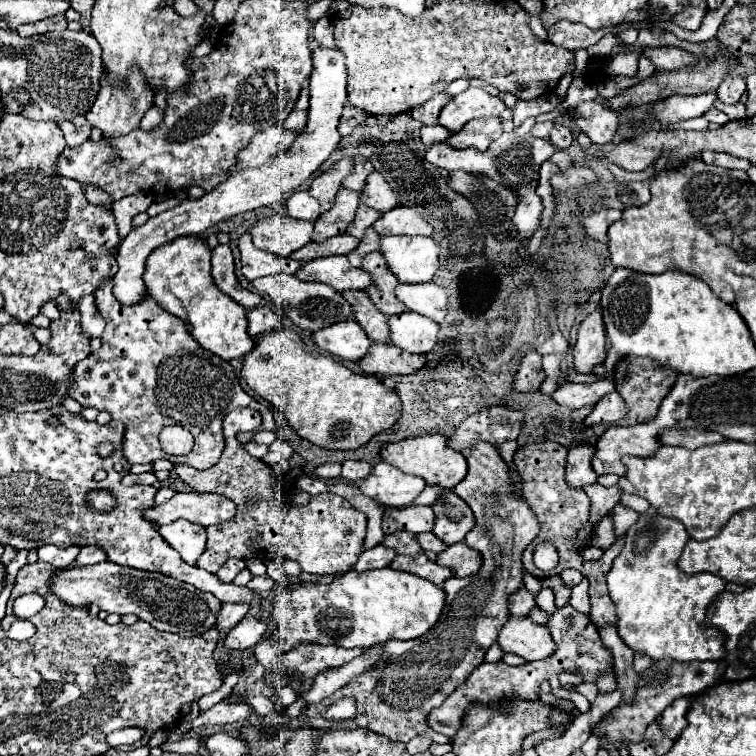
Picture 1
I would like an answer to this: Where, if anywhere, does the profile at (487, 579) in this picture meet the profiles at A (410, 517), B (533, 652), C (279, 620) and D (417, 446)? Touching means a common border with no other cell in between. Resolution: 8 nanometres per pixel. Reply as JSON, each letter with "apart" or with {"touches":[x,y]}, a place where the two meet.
{"A":"apart","B":{"touches":[501,628]},"C":{"touches":[426,630]},"D":{"touches":[466,470]}}

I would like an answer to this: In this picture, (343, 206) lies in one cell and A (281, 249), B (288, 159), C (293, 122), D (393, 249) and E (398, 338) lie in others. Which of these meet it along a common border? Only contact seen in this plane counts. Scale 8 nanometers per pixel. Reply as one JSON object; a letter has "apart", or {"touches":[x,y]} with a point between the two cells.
{"A":{"touches":[312,231]},"B":"apart","C":"apart","D":"apart","E":"apart"}

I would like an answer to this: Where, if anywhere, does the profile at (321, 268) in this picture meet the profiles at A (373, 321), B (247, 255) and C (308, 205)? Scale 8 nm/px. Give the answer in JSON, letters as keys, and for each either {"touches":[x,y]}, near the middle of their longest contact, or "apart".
{"A":{"touches":[351,290]},"B":{"touches":[298,268]},"C":"apart"}

